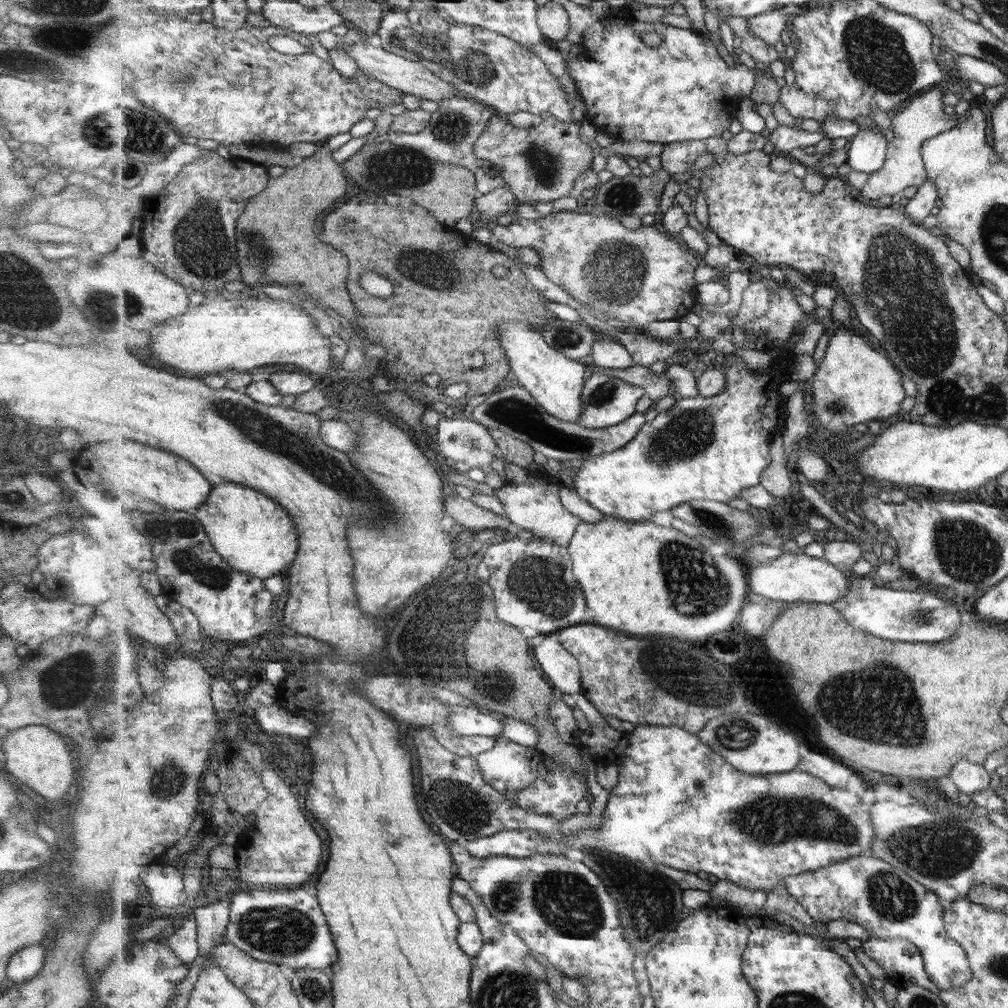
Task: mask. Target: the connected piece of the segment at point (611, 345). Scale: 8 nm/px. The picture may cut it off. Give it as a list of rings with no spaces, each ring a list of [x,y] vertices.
[[[602,334],[593,344],[589,361],[595,365],[614,369],[626,369],[635,365],[633,355],[623,344],[620,344],[619,340]]]

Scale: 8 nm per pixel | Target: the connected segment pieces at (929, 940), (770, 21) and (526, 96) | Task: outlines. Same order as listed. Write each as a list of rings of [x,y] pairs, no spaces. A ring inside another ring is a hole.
[[[865,854],[854,856],[815,872],[787,877],[785,887],[822,924],[845,919],[864,926],[877,939],[909,940],[922,952],[928,978],[941,990],[956,989],[973,978],[968,952],[948,935],[944,901],[932,889],[883,859]]]
[[[776,8],[771,12],[748,19],[748,30],[753,36],[763,42],[775,46],[775,42],[786,39],[789,30],[790,18],[793,16],[792,8]]]
[[[393,6],[384,9],[377,30],[379,38],[377,43],[385,50],[394,52],[407,60],[424,64],[443,80],[454,84],[456,88],[460,89],[461,94],[467,98],[476,99],[484,103],[485,106],[497,109],[499,113],[531,112],[533,114],[543,114],[543,112],[550,112],[552,118],[564,120],[567,124],[575,122],[573,114],[571,114],[571,103],[561,86],[560,80],[553,76],[548,64],[545,64],[545,61],[534,52],[531,52],[527,46],[521,45],[499,32],[454,21],[447,32],[432,33],[420,22],[413,24],[405,12],[400,12]]]

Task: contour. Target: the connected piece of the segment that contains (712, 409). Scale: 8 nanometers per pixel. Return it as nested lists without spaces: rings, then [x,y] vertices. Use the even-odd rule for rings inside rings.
[[[730,355],[722,366],[726,369],[727,377],[727,388],[725,388],[725,392],[721,392],[717,396],[709,396],[709,398],[699,396],[697,398],[677,400],[671,408],[663,409],[656,415],[655,419],[647,421],[639,431],[639,434],[623,448],[602,456],[589,458],[589,460],[583,462],[582,467],[576,471],[577,475],[573,489],[576,489],[581,499],[584,499],[603,514],[616,514],[629,521],[641,522],[648,521],[657,512],[663,512],[663,510],[671,511],[675,507],[691,502],[692,500],[726,503],[733,498],[739,497],[745,489],[761,485],[763,474],[772,464],[772,440],[776,438],[779,429],[782,430],[783,426],[785,426],[785,420],[787,420],[787,412],[785,412],[786,402],[783,394],[781,394],[781,390],[779,390],[779,385],[783,383],[783,378],[781,377],[788,370],[787,367],[792,365],[793,360],[777,360],[777,363],[772,363],[767,368],[755,368],[755,370],[751,370],[751,366],[743,358]]]

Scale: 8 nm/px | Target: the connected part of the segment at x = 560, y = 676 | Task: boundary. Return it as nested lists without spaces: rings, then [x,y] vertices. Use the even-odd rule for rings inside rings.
[[[546,636],[533,649],[557,694],[563,692],[576,697],[584,691],[580,661],[560,640]]]

